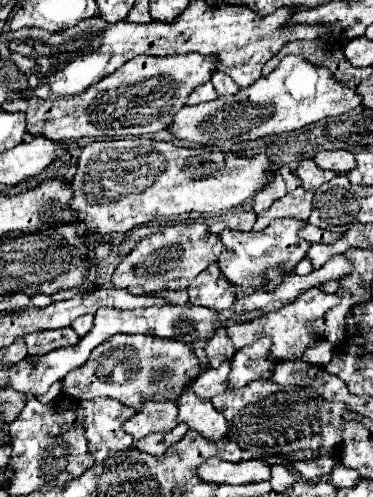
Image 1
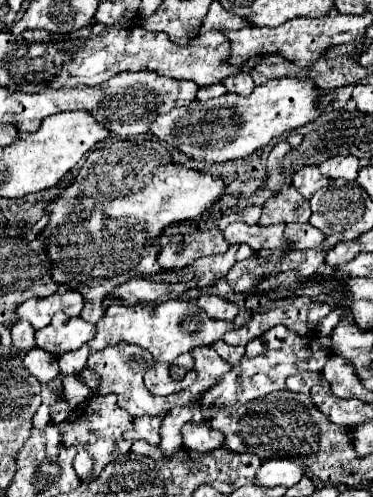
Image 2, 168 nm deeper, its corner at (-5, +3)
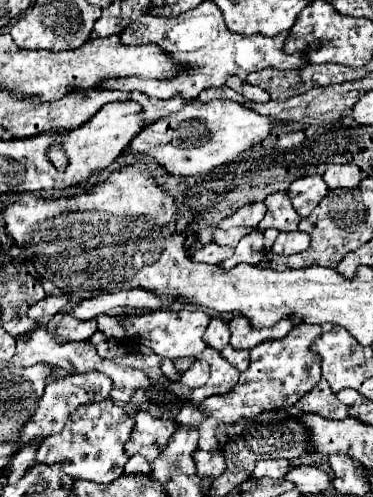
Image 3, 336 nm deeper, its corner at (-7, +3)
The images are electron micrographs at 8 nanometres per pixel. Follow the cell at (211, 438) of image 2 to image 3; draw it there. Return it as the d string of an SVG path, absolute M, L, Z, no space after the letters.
M196 451L196 473L198 477L206 477L206 479L216 479L224 473L226 463L224 463L224 453L206 453L206 451Z

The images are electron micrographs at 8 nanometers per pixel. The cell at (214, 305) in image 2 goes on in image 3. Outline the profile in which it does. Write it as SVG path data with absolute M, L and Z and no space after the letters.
M212 319L206 333L204 333L204 343L212 349L216 349L218 353L222 353L222 349L228 345L230 341L230 333L228 333L228 323L222 319Z

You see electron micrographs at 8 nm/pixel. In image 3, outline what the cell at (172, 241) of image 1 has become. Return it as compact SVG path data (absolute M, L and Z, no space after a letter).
M206 245L202 249L196 249L192 253L192 261L200 261L200 263L208 263L208 265L220 265L224 259L232 257L234 249L228 247L220 247L220 245Z

